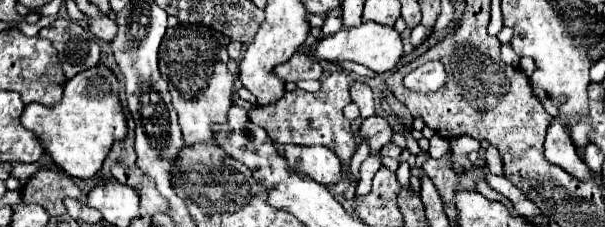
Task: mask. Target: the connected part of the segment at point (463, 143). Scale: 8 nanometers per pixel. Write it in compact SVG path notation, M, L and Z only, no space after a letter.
M456 137L454 141L452 141L452 151L454 151L454 165L456 165L456 171L460 171L460 173L464 173L464 167L460 167L460 163L456 161L458 159L458 155L470 155L472 151L478 151L480 149L480 141L476 141L476 139L472 139L472 137Z

